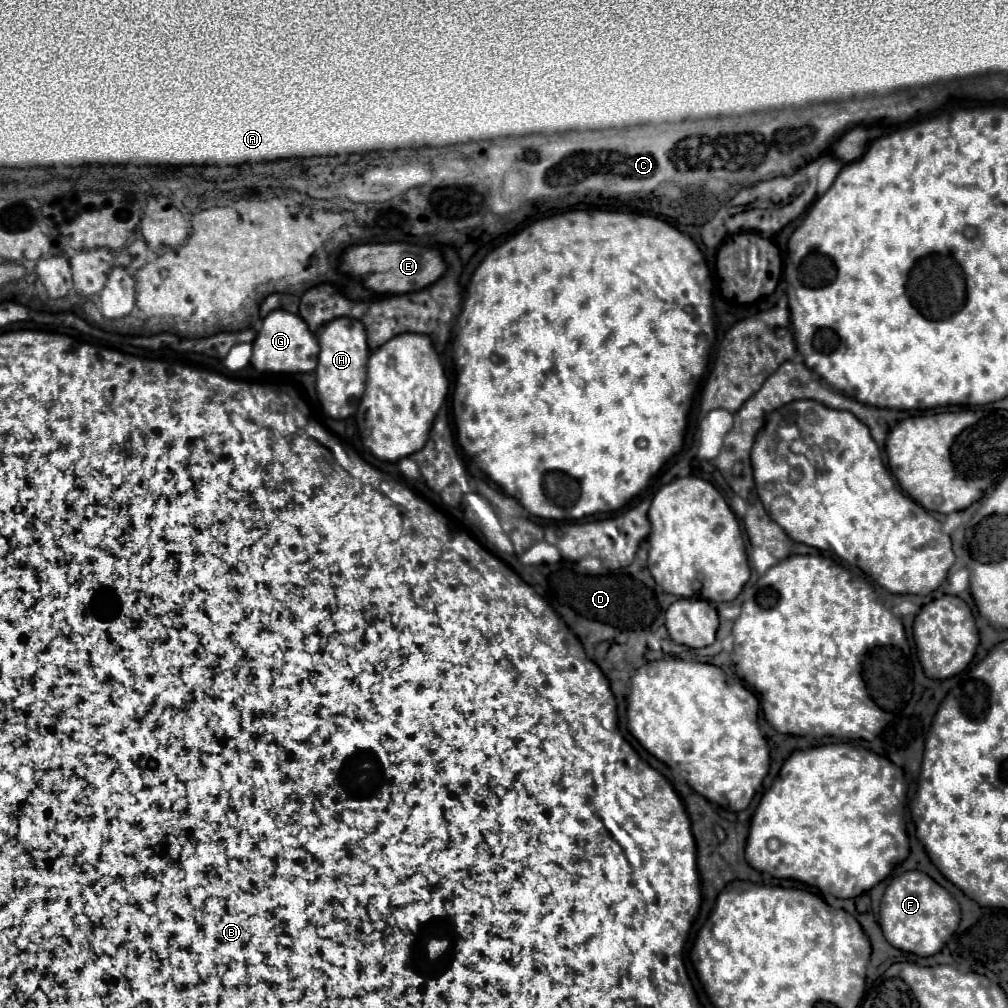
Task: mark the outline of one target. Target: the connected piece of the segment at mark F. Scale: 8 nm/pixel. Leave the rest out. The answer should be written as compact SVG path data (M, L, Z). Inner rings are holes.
M903 872L891 880L883 894L879 922L891 946L917 956L933 956L953 936L955 928L959 926L959 916L961 912L957 900L933 878L929 878L925 872Z

